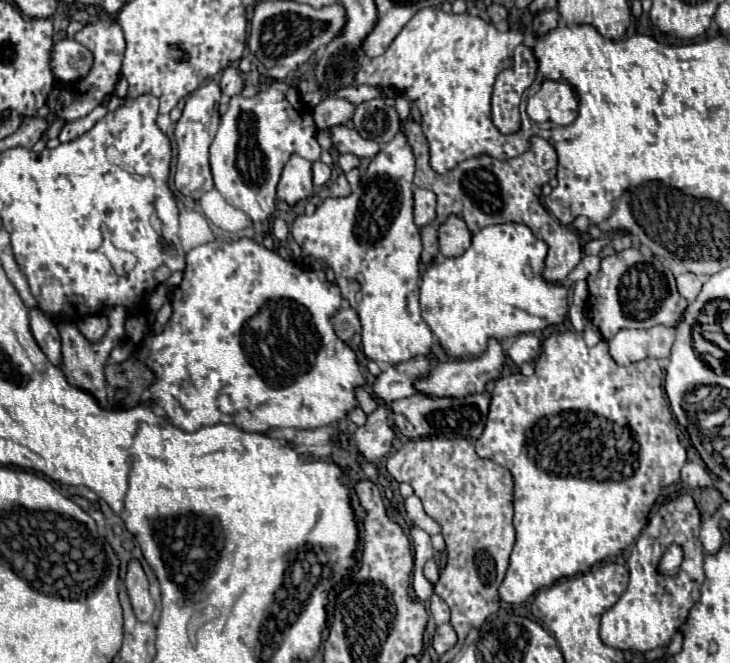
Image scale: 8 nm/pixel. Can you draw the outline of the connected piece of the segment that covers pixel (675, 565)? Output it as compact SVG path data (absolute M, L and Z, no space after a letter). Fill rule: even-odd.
M670 544L668 550L664 552L660 564L658 564L658 572L660 572L660 574L670 574L670 576L672 576L672 574L678 574L678 568L680 568L682 560L684 560L682 548L680 548L678 544Z

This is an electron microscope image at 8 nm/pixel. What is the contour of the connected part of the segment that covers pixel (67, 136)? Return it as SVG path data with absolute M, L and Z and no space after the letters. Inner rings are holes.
M98 106L98 108L94 108L88 116L84 116L84 118L78 118L78 120L74 120L74 122L70 122L70 124L66 124L64 128L62 128L62 132L60 132L60 142L70 142L70 140L76 140L78 136L82 136L84 132L88 132L98 120L102 120L104 116L106 116L106 108L104 106Z

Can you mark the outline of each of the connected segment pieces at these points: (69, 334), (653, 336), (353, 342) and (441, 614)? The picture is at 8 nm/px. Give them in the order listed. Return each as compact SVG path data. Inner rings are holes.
M116 306L109 310L108 332L104 334L104 337L100 342L88 342L80 330L74 326L74 324L62 324L58 330L60 330L60 338L62 338L62 356L64 356L64 362L62 362L62 372L66 376L66 380L76 386L76 388L82 388L84 392L90 392L98 404L106 410L110 410L110 404L108 404L108 396L106 396L106 378L104 378L104 366L110 358L110 352L114 346L118 346L122 340L124 340L124 320L126 320L127 310L123 306Z
M654 326L650 330L620 330L608 340L610 356L620 364L628 366L644 358L668 358L674 342L676 328Z
M344 306L336 316L334 316L334 332L338 334L338 338L342 342L346 342L352 350L358 350L360 348L360 320L358 320L358 314L350 308L350 306Z
M438 594L430 596L430 614L432 614L432 618L434 618L436 624L444 624L444 622L450 620L448 604Z

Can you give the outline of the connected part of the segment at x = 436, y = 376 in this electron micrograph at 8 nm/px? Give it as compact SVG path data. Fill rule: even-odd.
M490 340L488 350L482 356L440 362L440 364L436 364L436 368L428 376L414 380L414 388L420 394L430 396L430 398L462 398L462 396L470 396L470 394L480 394L480 392L484 392L484 386L488 380L500 378L502 366L504 366L502 346L496 340Z

